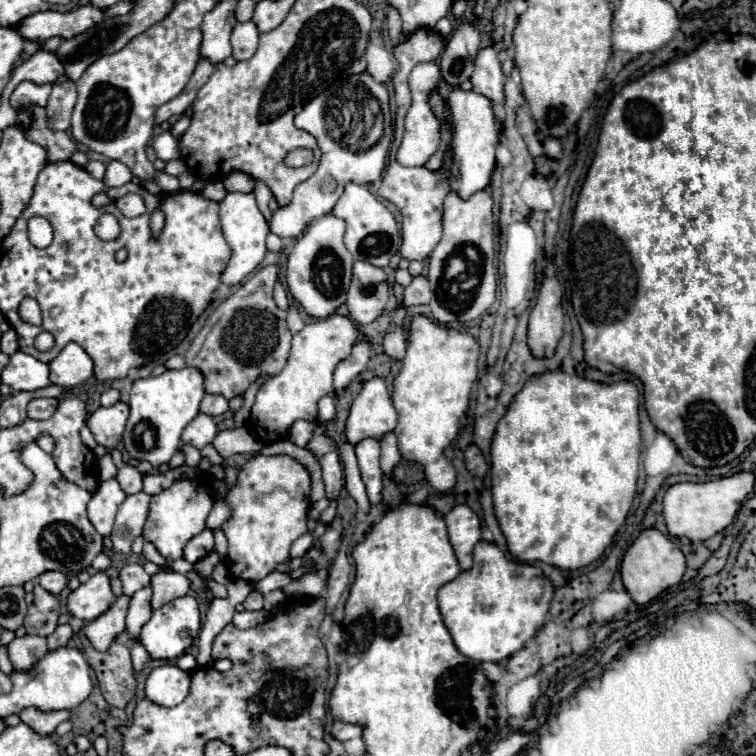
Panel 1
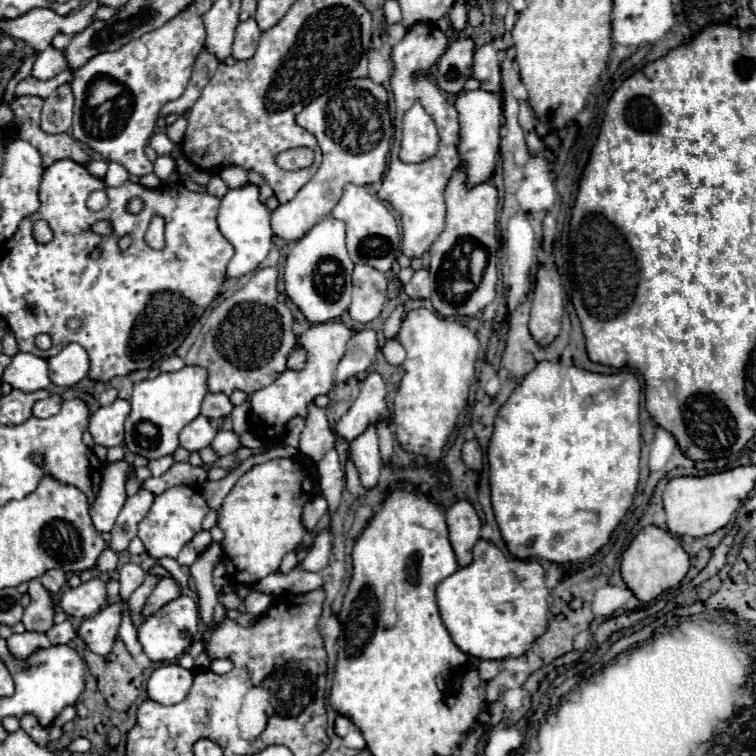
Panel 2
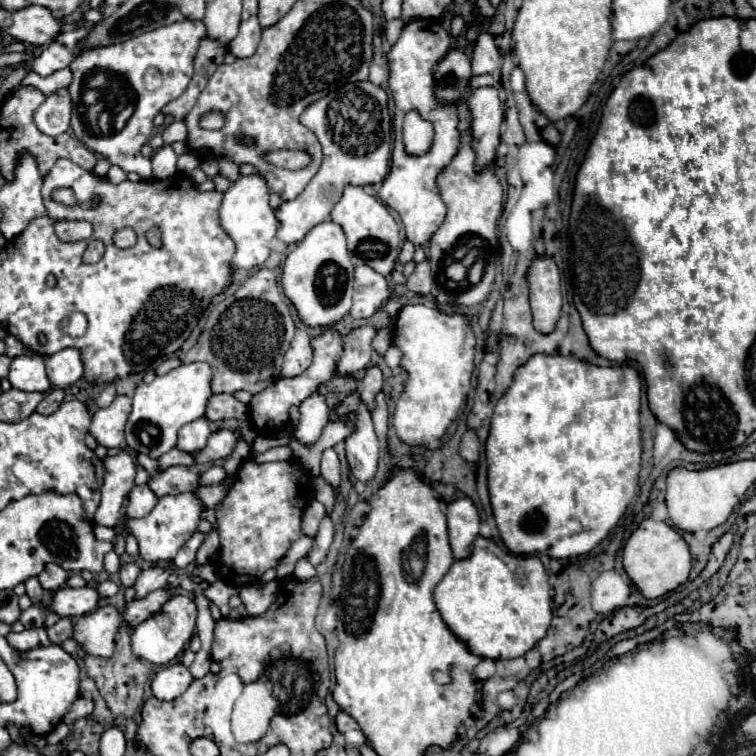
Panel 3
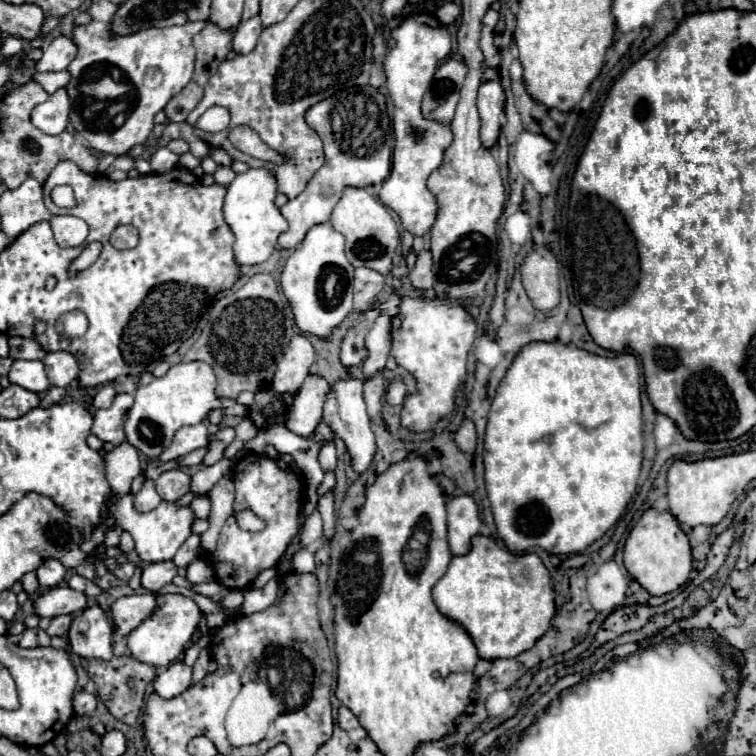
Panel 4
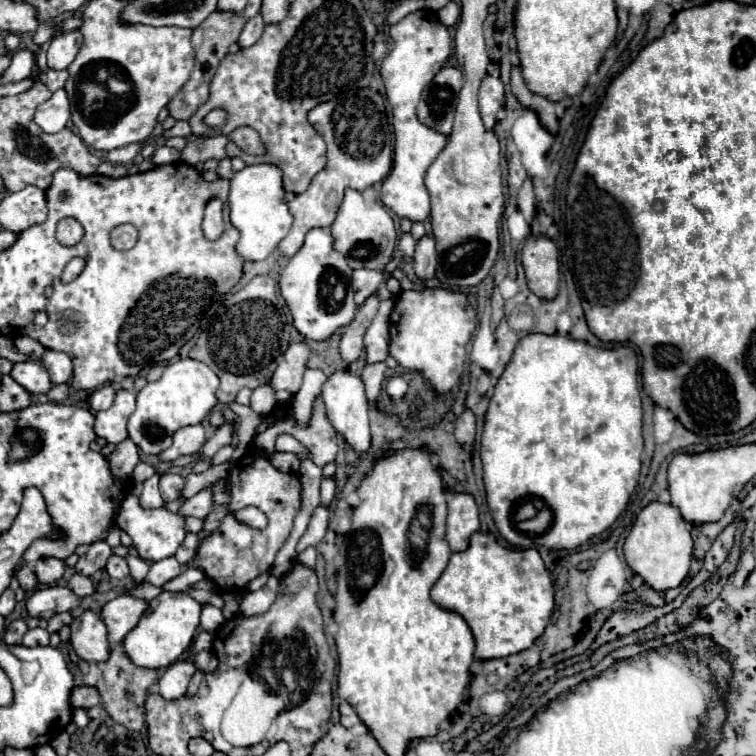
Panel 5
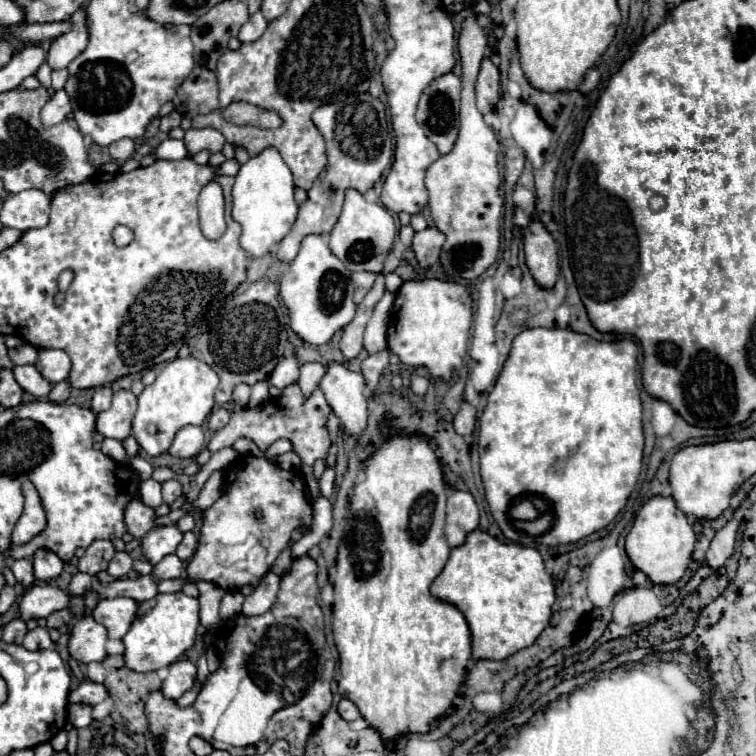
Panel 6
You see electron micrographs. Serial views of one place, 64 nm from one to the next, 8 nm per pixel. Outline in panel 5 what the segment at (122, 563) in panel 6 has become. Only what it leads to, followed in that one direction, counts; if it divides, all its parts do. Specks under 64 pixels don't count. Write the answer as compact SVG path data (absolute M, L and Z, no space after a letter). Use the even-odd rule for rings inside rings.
M110 556L108 558L108 564L106 564L106 572L112 578L124 578L124 576L128 576L130 570L128 570L126 558L122 558L122 556Z

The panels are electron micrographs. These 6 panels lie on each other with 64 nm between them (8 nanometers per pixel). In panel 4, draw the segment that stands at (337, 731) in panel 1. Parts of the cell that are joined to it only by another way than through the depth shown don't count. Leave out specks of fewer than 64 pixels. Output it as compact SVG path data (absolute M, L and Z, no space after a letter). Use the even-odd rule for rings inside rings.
M340 706L340 710L338 710L338 726L342 730L352 730L352 728L360 726L360 722L358 722L358 718L346 706Z

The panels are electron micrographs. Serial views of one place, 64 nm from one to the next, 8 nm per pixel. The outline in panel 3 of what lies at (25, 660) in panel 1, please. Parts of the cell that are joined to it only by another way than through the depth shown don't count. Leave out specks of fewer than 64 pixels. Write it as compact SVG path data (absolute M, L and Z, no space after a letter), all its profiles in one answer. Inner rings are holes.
M36 628L36 630L22 630L20 634L16 632L10 632L6 636L8 644L20 652L26 652L30 648L36 648L36 646L50 646L52 642L48 640L46 636L46 630L44 628Z

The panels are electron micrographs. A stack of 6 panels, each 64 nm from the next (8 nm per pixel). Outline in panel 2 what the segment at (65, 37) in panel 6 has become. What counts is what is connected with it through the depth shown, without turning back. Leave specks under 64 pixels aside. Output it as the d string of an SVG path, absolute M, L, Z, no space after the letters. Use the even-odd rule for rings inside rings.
M48 46L44 52L36 56L32 76L38 80L48 80L66 68L68 68L68 60L64 58L64 52L56 50L54 46Z

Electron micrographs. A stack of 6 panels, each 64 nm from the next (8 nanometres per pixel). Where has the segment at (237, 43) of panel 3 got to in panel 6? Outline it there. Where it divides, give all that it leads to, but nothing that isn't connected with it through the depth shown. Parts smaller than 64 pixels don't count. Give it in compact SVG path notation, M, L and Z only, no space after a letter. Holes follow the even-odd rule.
M262 12L252 14L250 20L240 28L240 34L238 34L240 42L254 42L254 40L258 40L258 38L264 34L266 26L268 26L268 22L266 22L266 18L262 16Z

